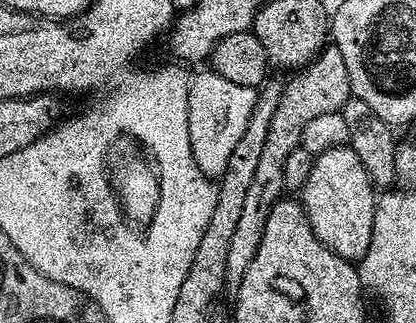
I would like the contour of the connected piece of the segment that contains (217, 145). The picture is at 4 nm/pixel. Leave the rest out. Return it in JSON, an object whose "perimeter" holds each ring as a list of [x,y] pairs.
{"perimeter":[[[205,68],[202,74],[194,73],[189,79],[189,99],[187,100],[187,128],[191,132],[191,152],[195,156],[195,164],[199,164],[199,172],[214,180],[220,179],[227,168],[227,160],[231,160],[231,151],[247,129],[247,120],[251,120],[251,112],[255,108],[257,90],[243,84],[231,84],[231,80],[223,80],[212,68]]]}

